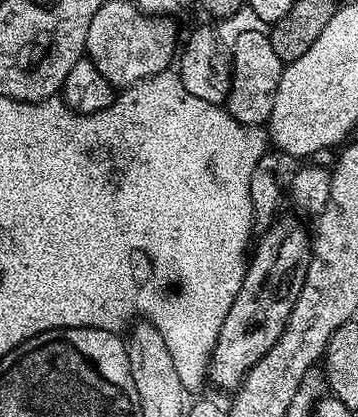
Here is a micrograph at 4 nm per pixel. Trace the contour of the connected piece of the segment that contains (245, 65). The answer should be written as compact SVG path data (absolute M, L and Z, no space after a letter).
M245 32L238 35L234 44L234 59L230 75L230 93L226 97L224 108L242 125L262 127L272 115L272 103L276 99L276 87L280 87L284 62L272 49L269 36L259 32Z

